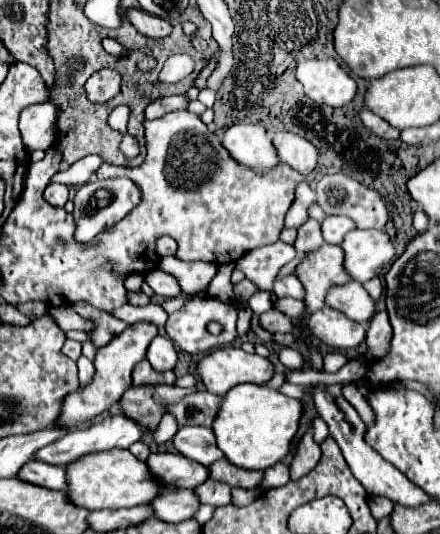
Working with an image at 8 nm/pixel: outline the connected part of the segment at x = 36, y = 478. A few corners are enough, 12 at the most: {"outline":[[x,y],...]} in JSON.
{"outline":[[32,459],[18,471],[22,481],[66,489],[64,467]]}

